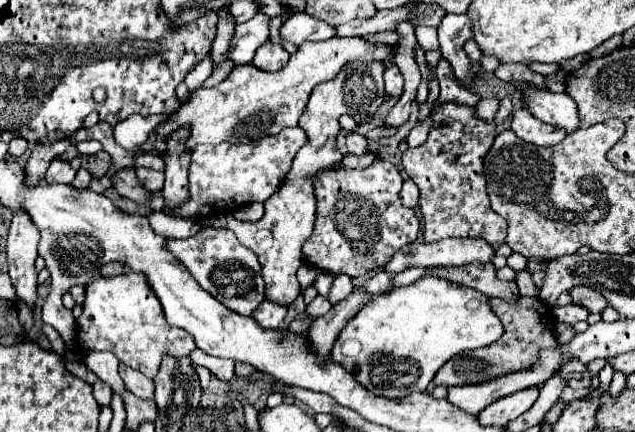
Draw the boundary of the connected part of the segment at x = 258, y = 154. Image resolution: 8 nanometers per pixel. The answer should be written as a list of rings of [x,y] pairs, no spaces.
[[[299,127],[283,129],[273,137],[263,137],[257,141],[247,141],[237,145],[227,141],[225,145],[217,147],[197,145],[189,169],[189,199],[181,203],[177,209],[165,209],[165,213],[181,219],[197,219],[197,215],[219,217],[233,213],[235,207],[247,203],[255,201],[263,203],[283,185],[295,153],[303,145],[305,145],[305,131]]]

